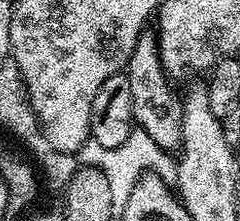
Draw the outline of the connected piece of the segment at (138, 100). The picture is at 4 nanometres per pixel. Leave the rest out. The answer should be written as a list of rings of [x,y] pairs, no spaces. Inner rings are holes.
[[[146,31],[139,35],[135,51],[131,51],[127,72],[131,79],[131,111],[136,128],[147,131],[161,149],[180,150],[183,139],[182,98],[169,86],[171,78],[161,62],[161,44],[157,42],[156,32]]]

